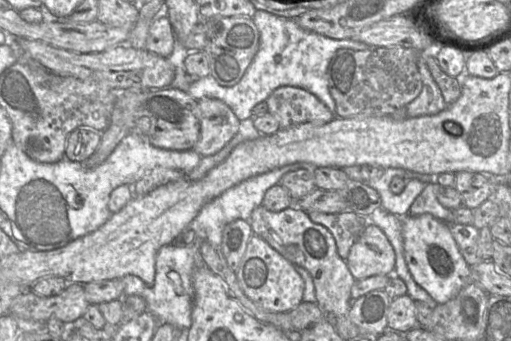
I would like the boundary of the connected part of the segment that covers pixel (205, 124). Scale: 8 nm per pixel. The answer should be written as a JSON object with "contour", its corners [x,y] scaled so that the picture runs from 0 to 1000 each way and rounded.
{"contour":[[[399,284],[386,296],[391,399],[376,440],[393,457],[431,443],[466,387],[470,352],[436,296]]]}

